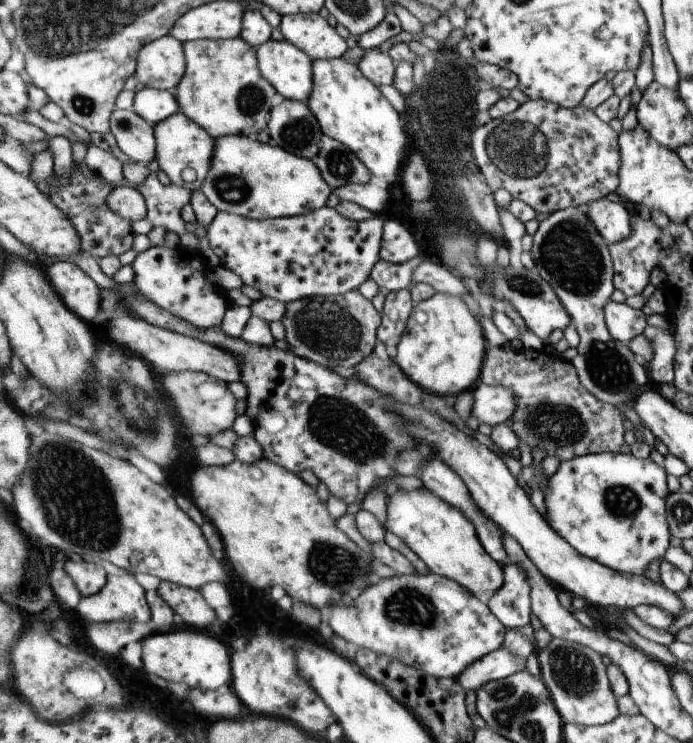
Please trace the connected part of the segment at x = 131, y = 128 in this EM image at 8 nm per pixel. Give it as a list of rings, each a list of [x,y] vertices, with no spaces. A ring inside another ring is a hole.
[[[116,109],[110,132],[118,148],[135,162],[156,160],[157,139],[155,126],[134,109]]]

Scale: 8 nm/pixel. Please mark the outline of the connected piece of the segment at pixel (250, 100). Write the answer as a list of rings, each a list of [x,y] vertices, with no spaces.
[[[243,37],[199,39],[184,43],[184,47],[187,71],[175,89],[182,113],[197,121],[216,139],[227,135],[254,137],[268,128],[279,92],[263,76],[256,47]]]

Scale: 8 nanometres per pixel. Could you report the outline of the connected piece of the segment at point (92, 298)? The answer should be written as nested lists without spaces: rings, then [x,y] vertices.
[[[59,261],[45,268],[49,282],[63,297],[77,316],[83,320],[95,320],[101,312],[101,289],[97,282],[83,272],[83,267],[69,261]]]

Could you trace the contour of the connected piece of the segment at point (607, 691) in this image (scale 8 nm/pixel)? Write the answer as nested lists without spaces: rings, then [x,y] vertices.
[[[552,638],[541,652],[536,652],[542,678],[552,693],[553,702],[566,723],[585,726],[613,722],[619,712],[619,701],[608,675],[603,656],[594,648],[567,639]]]

